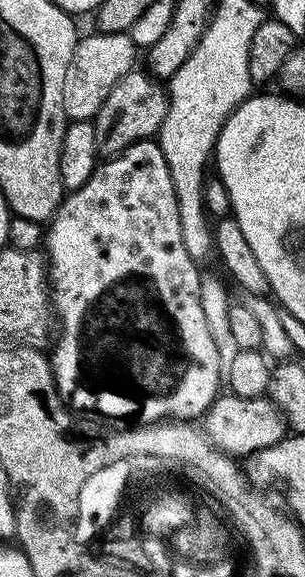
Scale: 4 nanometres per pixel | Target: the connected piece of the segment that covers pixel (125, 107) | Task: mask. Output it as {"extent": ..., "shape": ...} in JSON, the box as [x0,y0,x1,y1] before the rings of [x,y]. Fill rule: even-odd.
{"extent":[92,67,168,159],"shape":[[[134,67],[127,75],[123,75],[123,79],[119,79],[119,83],[115,83],[115,87],[111,87],[111,95],[103,99],[97,116],[92,118],[98,154],[105,159],[117,157],[137,141],[156,138],[161,132],[168,106],[166,86],[144,68]]]}

